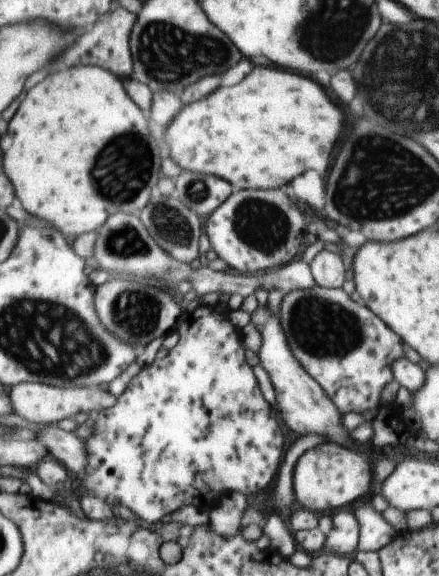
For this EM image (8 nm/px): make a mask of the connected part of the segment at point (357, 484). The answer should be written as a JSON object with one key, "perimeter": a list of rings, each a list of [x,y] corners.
{"perimeter":[[[323,441],[319,447],[305,451],[295,467],[293,467],[292,495],[299,505],[309,511],[329,511],[337,507],[345,507],[363,495],[369,487],[371,473],[369,473],[368,459],[355,453],[353,449],[345,449],[335,442]]]}

